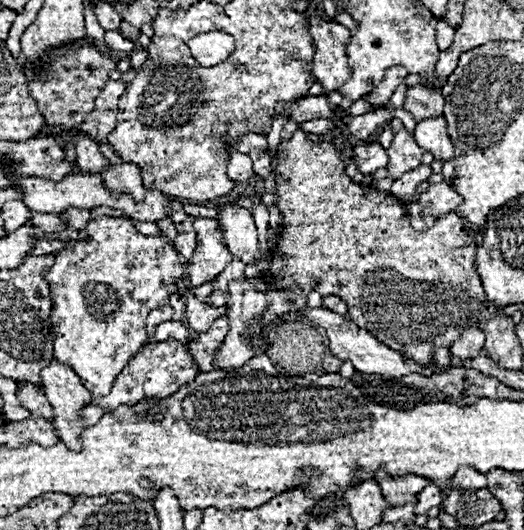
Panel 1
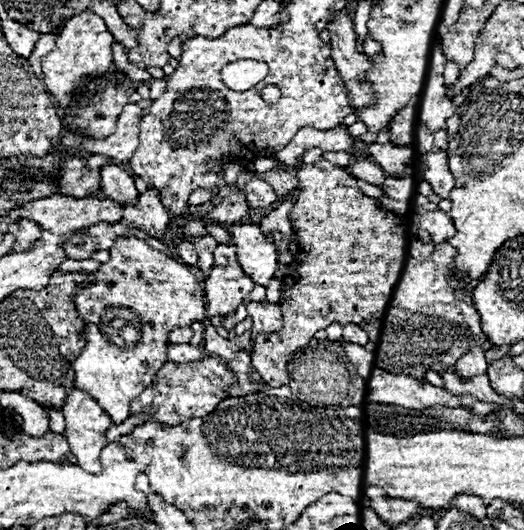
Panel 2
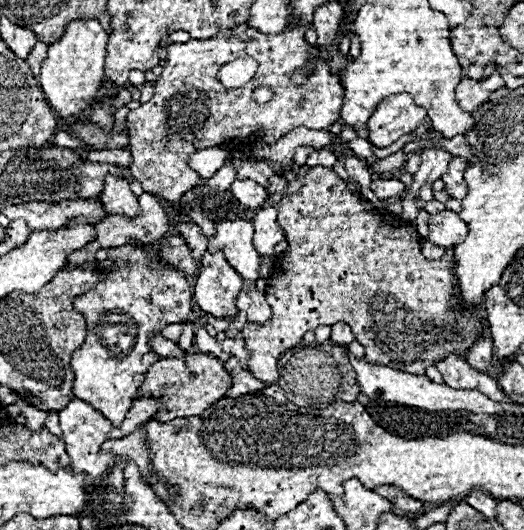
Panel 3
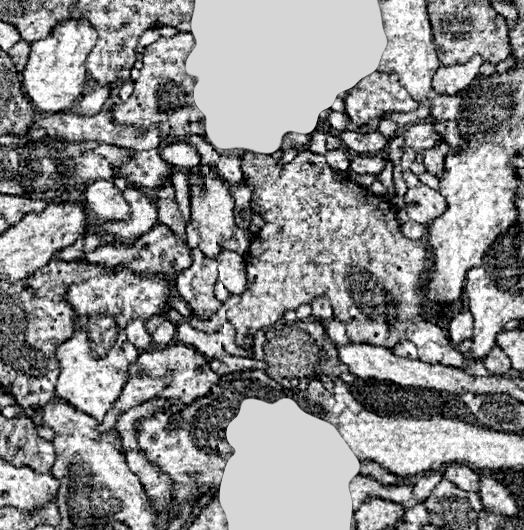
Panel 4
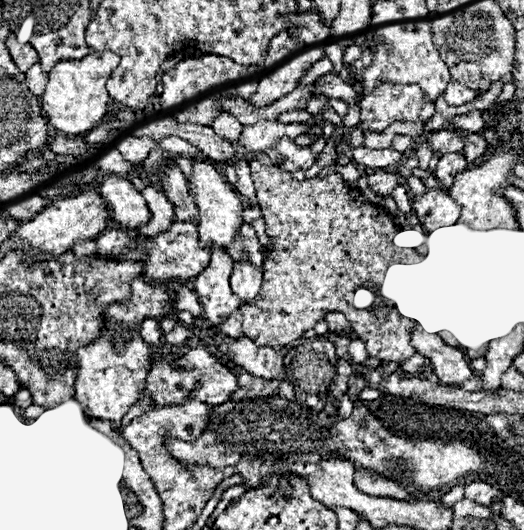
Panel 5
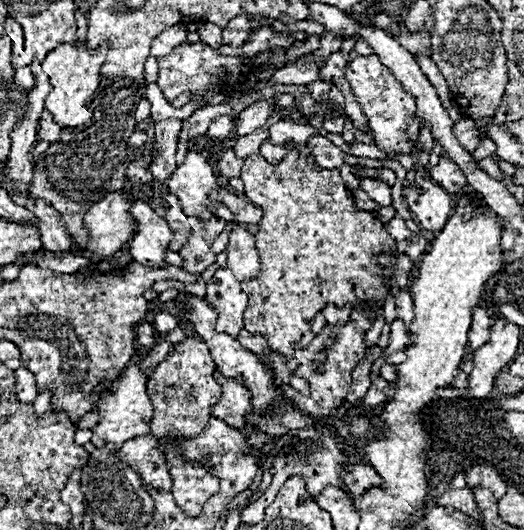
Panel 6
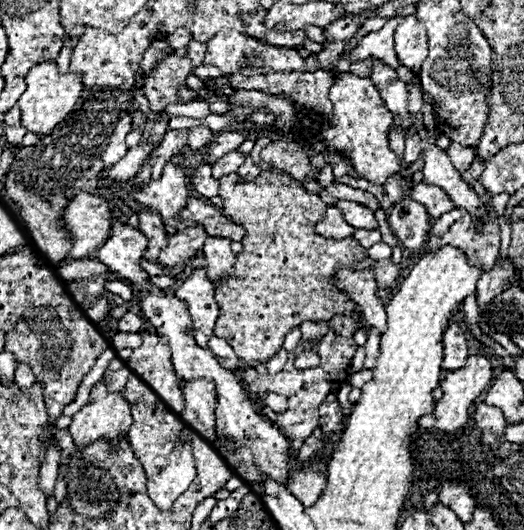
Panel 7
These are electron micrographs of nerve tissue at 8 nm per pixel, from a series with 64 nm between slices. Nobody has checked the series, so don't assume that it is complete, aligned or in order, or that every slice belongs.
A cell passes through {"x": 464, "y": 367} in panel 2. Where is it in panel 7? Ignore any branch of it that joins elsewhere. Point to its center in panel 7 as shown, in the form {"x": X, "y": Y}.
{"x": 456, "y": 347}

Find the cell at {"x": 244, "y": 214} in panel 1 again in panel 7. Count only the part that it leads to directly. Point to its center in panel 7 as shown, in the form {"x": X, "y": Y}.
{"x": 168, "y": 195}

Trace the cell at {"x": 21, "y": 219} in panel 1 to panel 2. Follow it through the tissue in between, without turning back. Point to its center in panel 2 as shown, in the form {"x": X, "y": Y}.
{"x": 28, "y": 231}

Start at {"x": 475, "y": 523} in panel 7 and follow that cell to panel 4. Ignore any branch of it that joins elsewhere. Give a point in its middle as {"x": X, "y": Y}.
{"x": 498, "y": 499}

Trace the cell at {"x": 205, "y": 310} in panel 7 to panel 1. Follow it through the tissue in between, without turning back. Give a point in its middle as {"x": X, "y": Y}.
{"x": 212, "y": 256}

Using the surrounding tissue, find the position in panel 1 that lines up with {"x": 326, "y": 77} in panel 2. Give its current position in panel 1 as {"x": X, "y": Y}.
{"x": 295, "y": 49}

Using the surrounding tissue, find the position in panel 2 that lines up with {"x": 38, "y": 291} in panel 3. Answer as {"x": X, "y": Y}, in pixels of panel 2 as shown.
{"x": 42, "y": 291}

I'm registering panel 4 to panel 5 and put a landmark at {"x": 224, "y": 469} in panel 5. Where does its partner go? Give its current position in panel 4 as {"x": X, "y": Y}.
{"x": 207, "y": 466}

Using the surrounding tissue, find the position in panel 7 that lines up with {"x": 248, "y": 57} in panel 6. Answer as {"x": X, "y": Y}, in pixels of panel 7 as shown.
{"x": 234, "y": 74}

